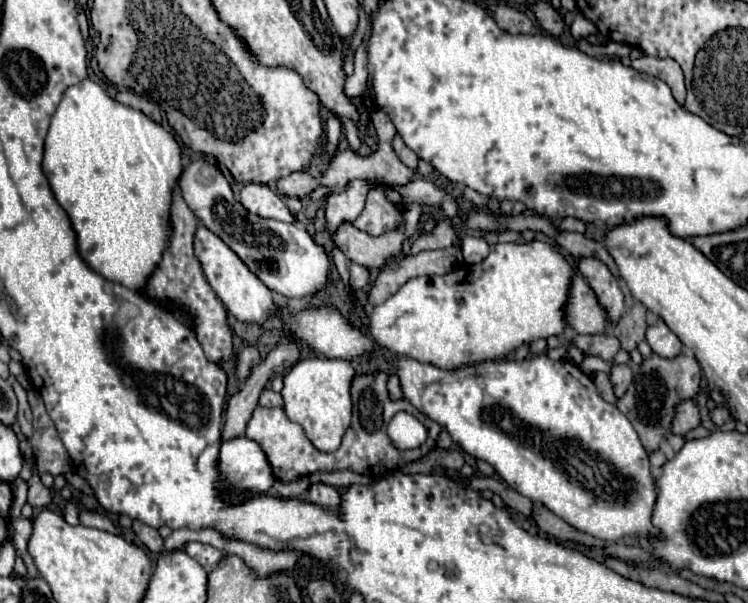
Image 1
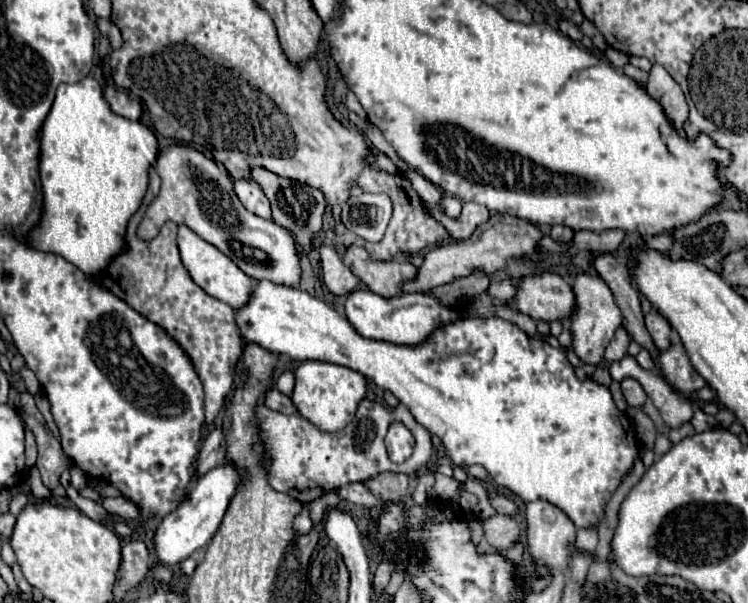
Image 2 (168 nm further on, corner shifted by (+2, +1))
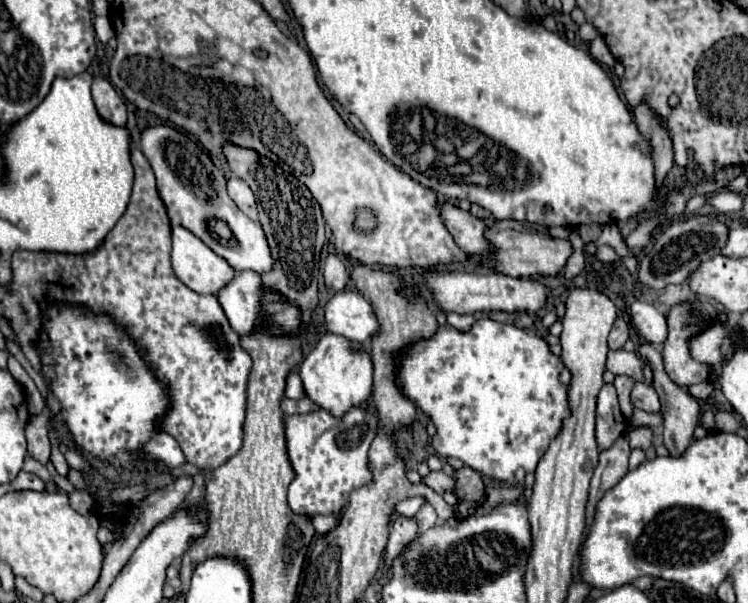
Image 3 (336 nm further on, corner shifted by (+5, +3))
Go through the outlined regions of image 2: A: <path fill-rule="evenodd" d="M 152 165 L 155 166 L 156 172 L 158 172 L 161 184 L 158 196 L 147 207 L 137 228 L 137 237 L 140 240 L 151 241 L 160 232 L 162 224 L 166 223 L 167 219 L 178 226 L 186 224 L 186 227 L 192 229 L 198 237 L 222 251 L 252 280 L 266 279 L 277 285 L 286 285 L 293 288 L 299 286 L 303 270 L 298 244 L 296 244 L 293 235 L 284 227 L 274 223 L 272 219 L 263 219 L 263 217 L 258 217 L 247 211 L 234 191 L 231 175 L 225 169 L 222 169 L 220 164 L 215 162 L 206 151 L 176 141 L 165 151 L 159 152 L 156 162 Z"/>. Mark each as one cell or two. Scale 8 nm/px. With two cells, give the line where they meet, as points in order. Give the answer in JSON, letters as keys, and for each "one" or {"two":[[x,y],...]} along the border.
{"A":"one"}

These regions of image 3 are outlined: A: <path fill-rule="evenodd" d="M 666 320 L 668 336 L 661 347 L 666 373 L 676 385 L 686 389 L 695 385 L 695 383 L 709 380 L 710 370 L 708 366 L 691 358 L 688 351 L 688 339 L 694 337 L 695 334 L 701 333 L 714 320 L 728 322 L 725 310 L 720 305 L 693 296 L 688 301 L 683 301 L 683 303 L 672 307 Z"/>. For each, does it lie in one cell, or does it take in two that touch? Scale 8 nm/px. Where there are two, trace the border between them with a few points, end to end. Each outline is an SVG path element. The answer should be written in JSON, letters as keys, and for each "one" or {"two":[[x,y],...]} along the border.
{"A":"one"}

